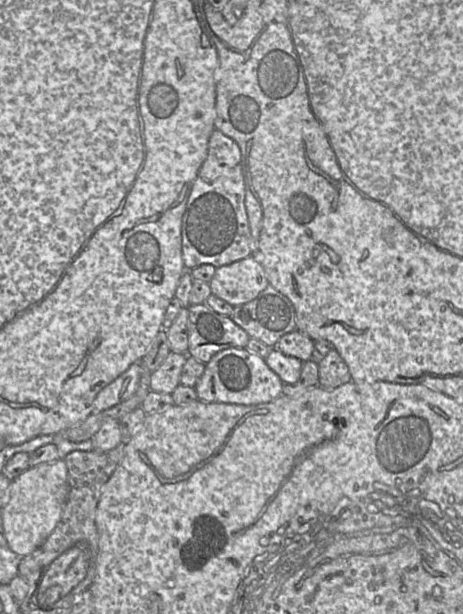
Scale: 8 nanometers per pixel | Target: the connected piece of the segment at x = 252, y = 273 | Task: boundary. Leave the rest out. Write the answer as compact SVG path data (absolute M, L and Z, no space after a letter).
M249 256L216 268L208 284L211 294L237 306L255 299L269 281L262 265Z

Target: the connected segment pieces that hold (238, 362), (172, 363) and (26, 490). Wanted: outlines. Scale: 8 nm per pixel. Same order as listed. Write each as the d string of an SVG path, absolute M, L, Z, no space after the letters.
M227 348L205 363L203 375L194 386L198 399L242 405L267 403L282 395L283 382L266 364L265 359L246 348Z
M171 351L163 363L149 375L149 389L171 394L180 384L182 368L189 355Z
M63 459L30 466L11 481L8 499L1 511L3 535L14 553L24 557L42 546L61 518L68 492L68 471Z

